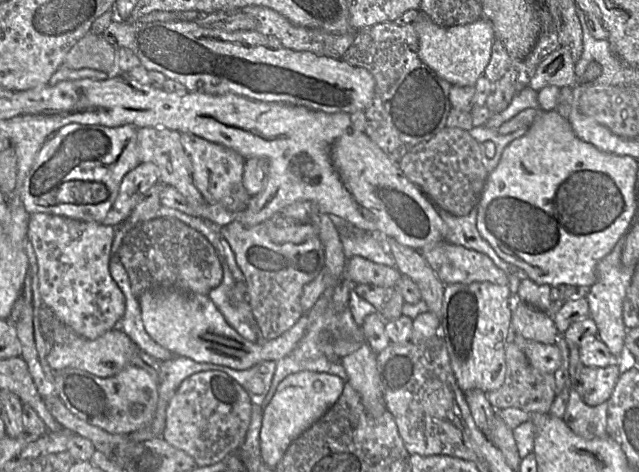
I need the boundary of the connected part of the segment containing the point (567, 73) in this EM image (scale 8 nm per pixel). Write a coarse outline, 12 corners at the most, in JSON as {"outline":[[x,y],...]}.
{"outline":[[559,47],[539,65],[528,88],[574,87],[572,53]]}

